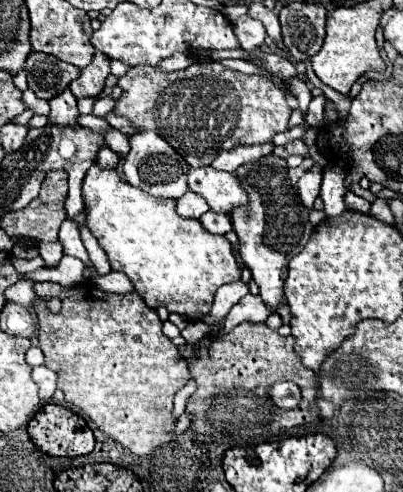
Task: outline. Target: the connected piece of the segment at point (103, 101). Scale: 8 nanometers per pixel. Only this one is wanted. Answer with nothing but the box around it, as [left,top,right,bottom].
[93,97,117,117]

